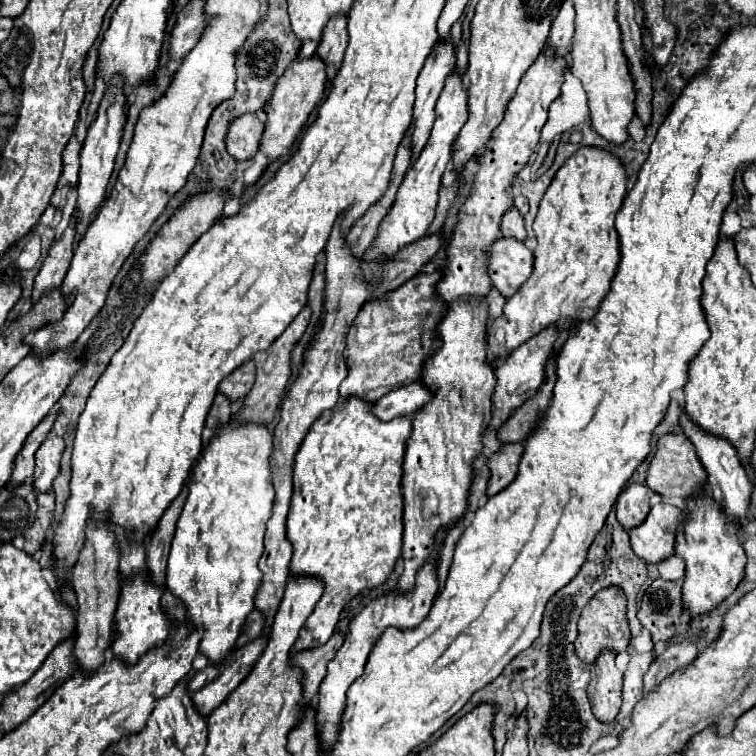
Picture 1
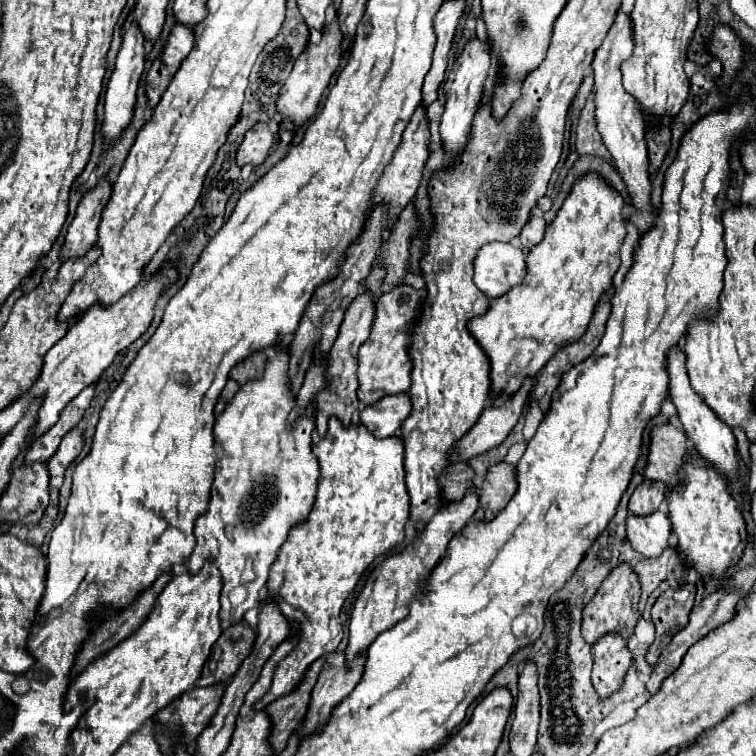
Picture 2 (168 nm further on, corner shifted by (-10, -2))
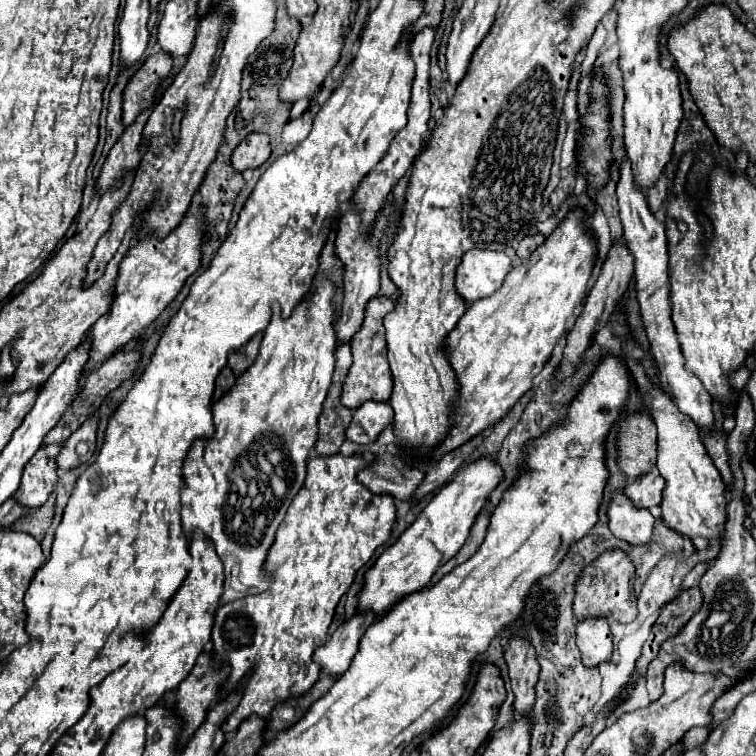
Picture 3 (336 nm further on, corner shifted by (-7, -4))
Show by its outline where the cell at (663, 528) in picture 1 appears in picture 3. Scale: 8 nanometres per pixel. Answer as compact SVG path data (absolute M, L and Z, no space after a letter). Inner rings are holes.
M612 491L610 503L606 507L608 513L608 527L612 533L628 541L632 545L644 545L652 537L654 529L654 517L648 509L638 509L632 505L632 501L624 495L624 491Z

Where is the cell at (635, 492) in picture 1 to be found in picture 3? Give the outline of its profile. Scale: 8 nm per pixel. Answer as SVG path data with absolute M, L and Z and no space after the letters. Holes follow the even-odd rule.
M652 469L650 473L636 477L634 483L630 483L624 489L624 493L636 507L650 509L654 505L660 505L662 489L664 489L664 479L660 477L660 473L656 473L656 469Z

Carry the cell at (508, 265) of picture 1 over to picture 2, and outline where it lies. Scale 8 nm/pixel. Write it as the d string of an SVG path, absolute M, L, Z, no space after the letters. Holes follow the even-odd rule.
M493 241L479 249L475 257L475 285L487 293L491 299L497 299L523 283L527 275L527 263L523 249Z

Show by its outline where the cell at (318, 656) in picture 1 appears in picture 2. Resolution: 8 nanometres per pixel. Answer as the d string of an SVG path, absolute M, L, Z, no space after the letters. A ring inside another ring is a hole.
M325 657L317 659L307 669L299 687L295 687L291 693L287 693L287 695L283 695L283 697L279 697L267 705L267 713L271 715L271 721L273 721L271 745L275 747L275 755L279 755L283 751L283 747L287 747L291 733L303 721L303 715L307 713L307 707L309 707L311 691L317 683L319 673L323 671L323 667L325 667Z

